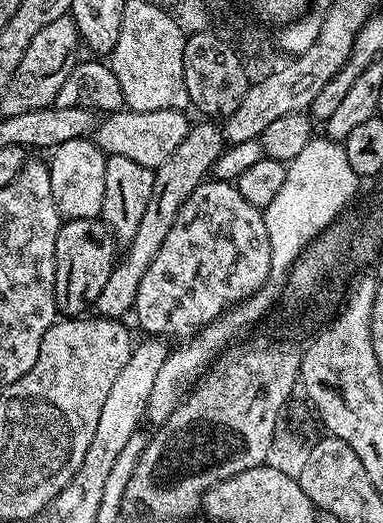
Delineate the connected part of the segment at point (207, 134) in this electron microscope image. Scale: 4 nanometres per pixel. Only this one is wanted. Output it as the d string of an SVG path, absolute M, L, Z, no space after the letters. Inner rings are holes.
M199 119L192 124L191 129L181 139L177 151L165 159L155 170L153 179L153 195L145 211L141 215L141 224L137 226L137 235L133 235L131 241L126 242L127 254L122 254L121 259L116 260L115 268L109 275L109 283L105 283L105 291L97 295L93 309L98 316L112 319L123 319L134 310L137 287L141 287L141 275L149 271L149 263L153 263L153 255L161 251L161 243L165 243L165 235L169 235L169 227L173 227L173 219L177 217L177 211L181 209L181 203L193 195L196 185L204 180L214 170L217 159L225 148L223 130L214 120Z

